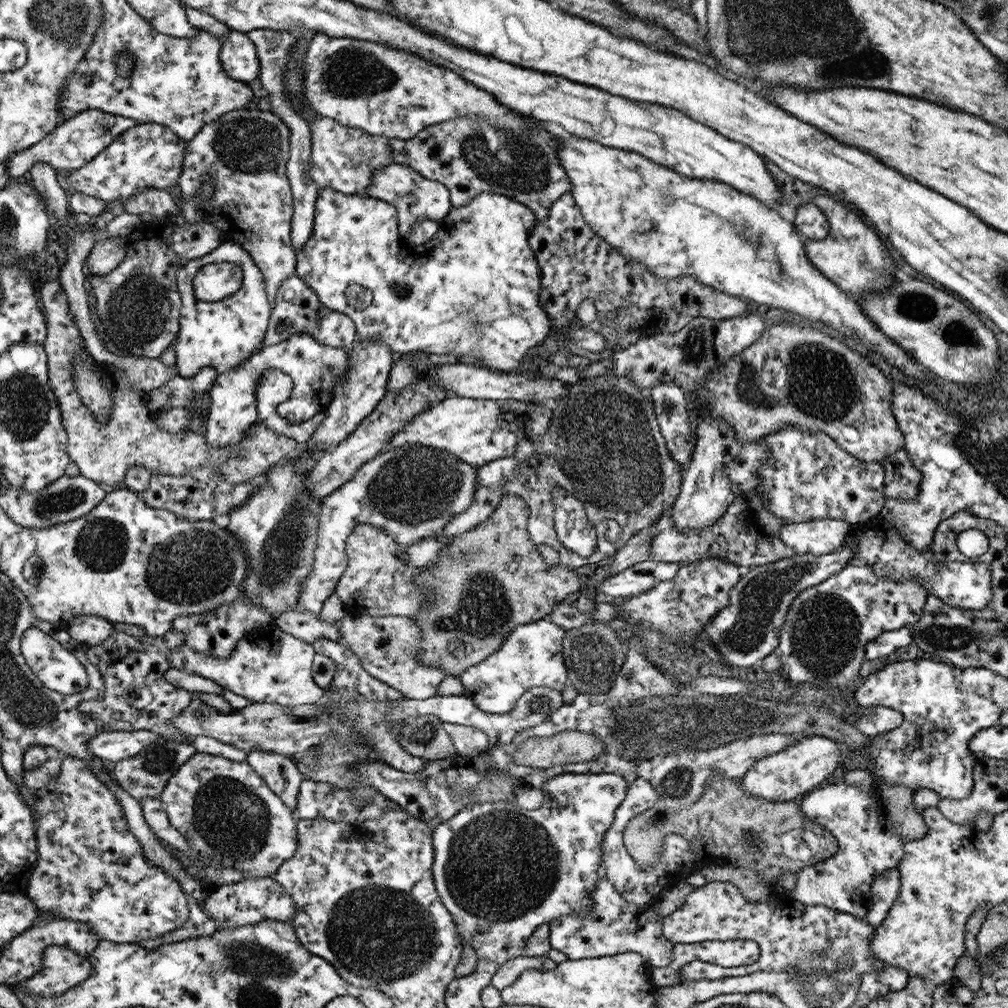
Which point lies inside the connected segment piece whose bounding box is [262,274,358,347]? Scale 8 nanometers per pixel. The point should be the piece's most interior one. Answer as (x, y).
(298, 309)

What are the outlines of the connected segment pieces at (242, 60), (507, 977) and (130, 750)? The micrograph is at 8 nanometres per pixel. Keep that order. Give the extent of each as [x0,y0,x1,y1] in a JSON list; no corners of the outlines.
[[220,30,262,82],[491,955,557,991],[88,730,163,765]]

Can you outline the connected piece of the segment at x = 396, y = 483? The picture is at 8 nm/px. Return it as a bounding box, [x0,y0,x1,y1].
[297,443,478,614]

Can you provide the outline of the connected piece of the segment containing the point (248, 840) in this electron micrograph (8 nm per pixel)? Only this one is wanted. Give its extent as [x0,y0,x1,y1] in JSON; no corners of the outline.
[159,752,299,881]

